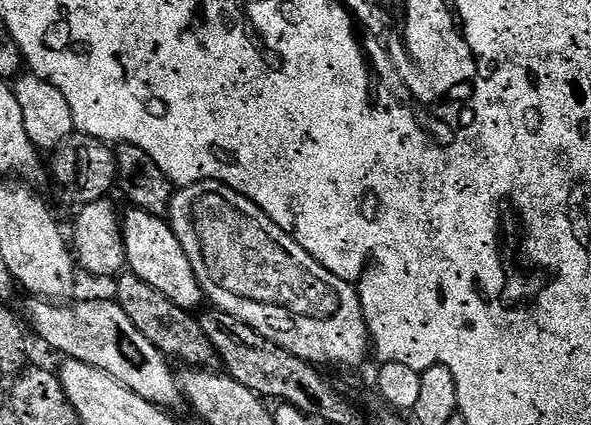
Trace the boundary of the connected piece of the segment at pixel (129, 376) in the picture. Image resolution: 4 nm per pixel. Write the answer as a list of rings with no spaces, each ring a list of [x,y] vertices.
[[[37,297],[29,301],[25,315],[28,323],[30,318],[29,326],[32,331],[34,326],[35,333],[62,357],[84,361],[84,365],[92,365],[96,370],[108,373],[108,377],[116,377],[120,385],[160,408],[183,406],[182,385],[176,371],[174,375],[169,367],[167,356],[158,351],[136,325],[132,325],[132,317],[128,317],[116,301],[90,299],[87,303],[74,301],[69,305]]]

